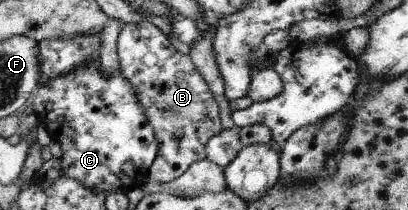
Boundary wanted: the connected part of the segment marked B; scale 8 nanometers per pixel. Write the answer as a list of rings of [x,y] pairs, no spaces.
[[[144,18],[136,25],[125,24],[116,38],[118,71],[125,82],[134,90],[135,98],[142,108],[146,123],[151,127],[158,142],[155,160],[148,170],[147,180],[154,183],[168,183],[179,178],[194,162],[205,160],[204,146],[207,141],[222,130],[219,109],[207,83],[191,64],[188,55],[181,55],[171,45],[168,37]]]

